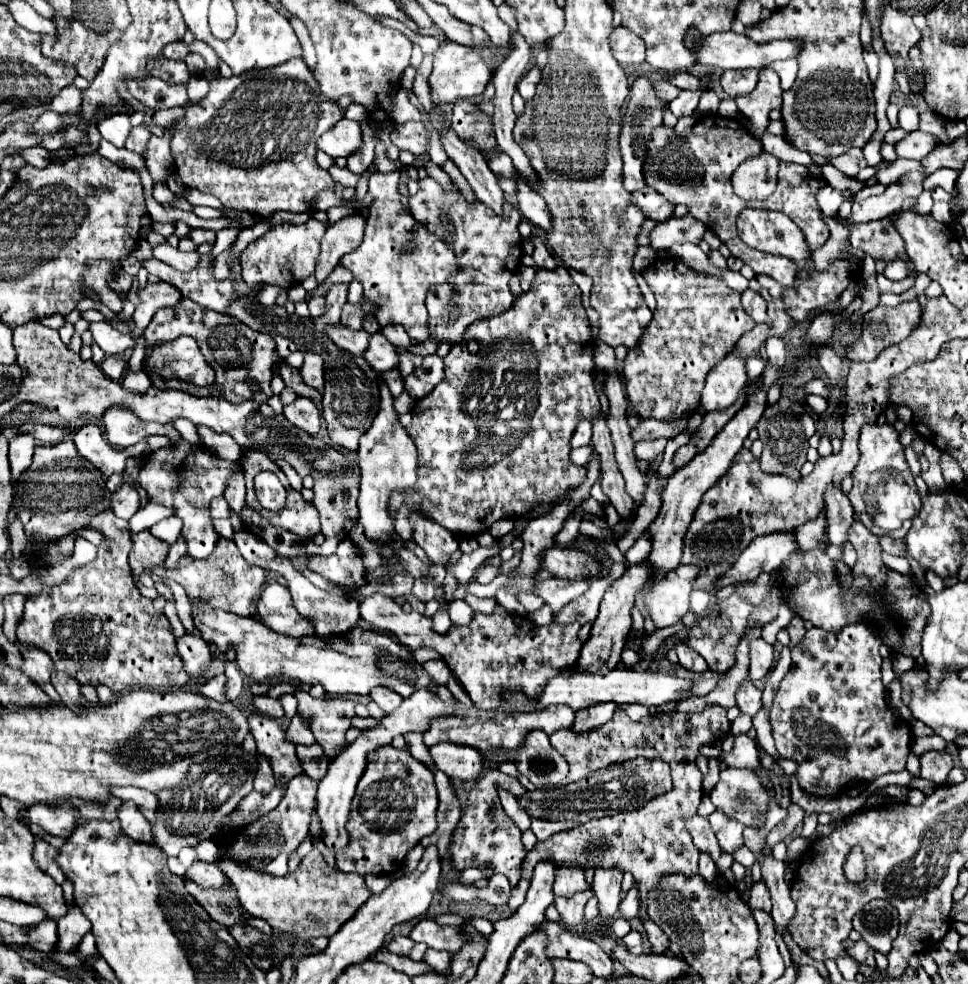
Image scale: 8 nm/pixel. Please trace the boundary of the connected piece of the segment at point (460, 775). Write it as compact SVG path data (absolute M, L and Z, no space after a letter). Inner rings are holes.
M439 742L435 746L429 746L429 754L435 768L453 780L477 780L483 772L481 754L471 746Z

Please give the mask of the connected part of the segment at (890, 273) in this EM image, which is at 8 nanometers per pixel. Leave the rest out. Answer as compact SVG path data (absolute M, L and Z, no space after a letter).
M893 260L887 264L885 272L883 272L885 278L889 280L903 280L907 276L907 268L905 268L905 262L903 260Z

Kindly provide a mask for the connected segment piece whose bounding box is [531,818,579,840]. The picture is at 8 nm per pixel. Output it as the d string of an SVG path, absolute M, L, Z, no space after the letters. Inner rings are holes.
M531 818L531 830L535 832L535 836L539 840L547 840L549 836L557 834L561 831L569 831L579 826L578 823L572 821L557 821L541 820L541 818Z

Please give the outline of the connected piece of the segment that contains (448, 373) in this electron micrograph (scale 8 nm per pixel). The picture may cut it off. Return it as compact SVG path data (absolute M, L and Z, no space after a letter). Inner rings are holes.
M566 267L539 269L529 292L523 294L521 300L511 306L511 310L469 326L465 332L465 342L477 340L479 350L475 354L469 352L465 342L451 348L445 358L443 380L427 398L419 400L411 408L413 424L407 428L407 432L417 446L417 493L407 490L405 494L395 494L389 500L401 504L397 508L397 522L393 524L395 534L399 534L401 540L411 538L413 526L409 522L409 514L415 510L423 512L427 518L429 512L441 512L441 520L433 522L459 536L475 536L491 528L493 522L481 522L487 520L487 514L495 522L505 516L523 516L535 506L555 502L559 492L579 486L585 480L585 466L577 466L569 458L571 436L577 428L577 422L593 420L599 414L601 404L593 386L595 362L591 330L585 308L579 305L581 290L569 276Z

